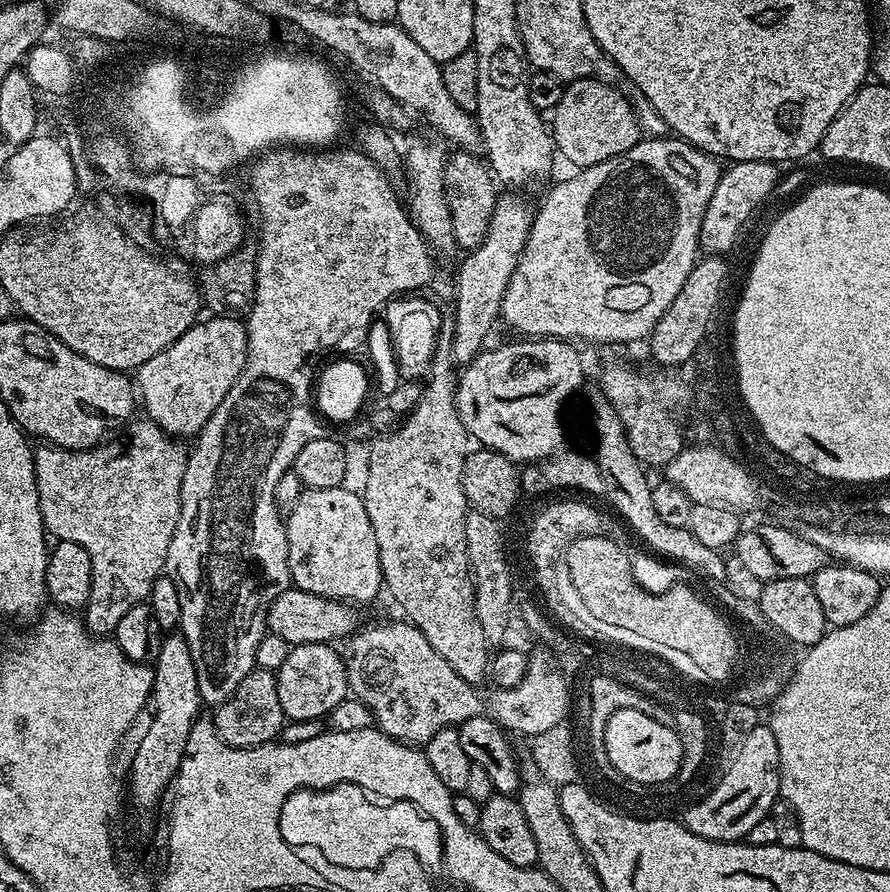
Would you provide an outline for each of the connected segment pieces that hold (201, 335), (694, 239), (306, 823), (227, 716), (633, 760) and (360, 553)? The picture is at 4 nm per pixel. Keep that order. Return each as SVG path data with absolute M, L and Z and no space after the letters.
M212 314L209 320L201 319L192 325L190 330L186 330L186 334L182 334L182 338L178 338L166 350L162 350L162 354L154 354L154 358L150 358L150 362L146 362L142 367L137 368L134 373L134 387L138 393L139 403L142 405L143 415L152 423L156 424L162 431L168 433L173 438L189 438L195 437L206 426L206 422L210 418L210 414L214 414L214 410L218 410L218 406L222 402L222 398L226 398L226 394L230 390L230 386L234 386L234 382L242 374L242 370L248 364L248 329L243 319L237 318L232 314Z
M641 138L622 154L589 168L573 171L573 176L554 185L545 194L540 208L538 204L535 209L526 246L518 258L518 266L514 266L514 274L510 274L510 286L506 286L506 294L502 298L500 315L503 323L508 323L514 331L520 332L516 334L524 338L555 338L569 342L589 340L592 344L632 344L635 340L643 341L651 336L658 318L662 318L670 302L678 298L678 289L682 282L686 282L686 278L690 278L690 270L696 265L701 251L702 214L706 214L706 206L710 206L710 198L718 186L721 171L722 164L717 157L679 138Z
M336 784L332 788L301 788L300 791L293 792L284 800L280 815L280 829L282 830L282 838L292 848L297 850L309 848L316 854L320 853L320 846L330 848L330 844L352 844L352 848L348 848L348 850L332 850L328 861L334 866L339 863L343 864L344 872L348 874L351 872L367 874L368 864L374 864L382 854L386 854L392 848L392 844L406 846L406 842L408 842L406 848L416 850L421 861L424 862L428 862L431 856L439 857L442 852L438 826L429 823L419 808L415 808L414 805L405 800L381 802L356 784Z
M255 667L242 682L238 682L238 690L226 698L226 702L215 705L216 716L211 722L216 728L216 736L231 748L253 748L263 744L271 744L283 730L286 717L282 710L282 702L278 702L278 682L275 672L267 672L264 668Z
M618 710L612 715L610 722L606 722L605 748L610 762L628 781L647 785L667 785L675 781L683 758L678 734L639 710Z
M348 486L331 488L330 490L314 490L313 488L304 488L300 493L298 502L291 508L286 518L286 527L288 529L288 561L290 562L290 574L292 575L292 584L297 588L306 590L310 594L318 594L322 598L331 600L343 600L345 604L361 606L368 604L375 598L379 592L382 592L384 575L380 565L380 555L378 554L378 538L374 538L374 526L370 522L370 514L366 514L363 495L359 491L351 492Z

